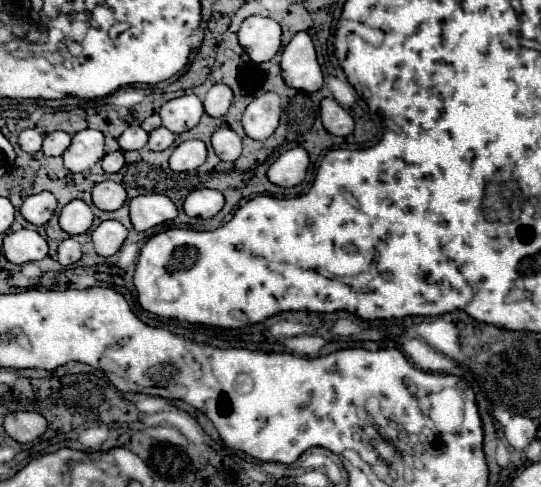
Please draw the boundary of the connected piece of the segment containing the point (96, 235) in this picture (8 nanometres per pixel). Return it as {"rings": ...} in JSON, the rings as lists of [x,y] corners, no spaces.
{"rings":[[[105,220],[93,230],[93,246],[99,256],[113,256],[127,238],[127,228],[117,220]]]}

